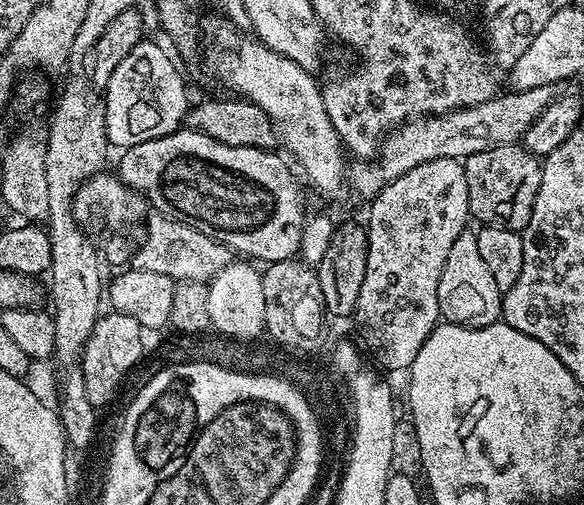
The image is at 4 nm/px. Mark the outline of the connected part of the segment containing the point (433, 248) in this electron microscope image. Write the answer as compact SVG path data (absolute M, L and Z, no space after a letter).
M450 158L422 162L422 166L414 166L414 170L406 170L406 174L394 178L394 182L387 184L367 208L366 278L362 278L362 290L358 290L354 313L359 343L372 351L373 358L384 370L411 368L423 343L442 320L438 306L438 278L442 278L446 254L450 254L454 238L465 232L470 224L463 163Z

